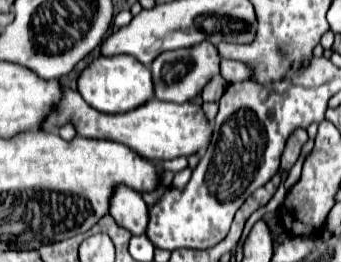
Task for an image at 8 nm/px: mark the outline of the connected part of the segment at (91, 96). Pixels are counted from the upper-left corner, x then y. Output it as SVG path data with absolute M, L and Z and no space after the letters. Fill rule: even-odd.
M115 55L115 57L97 57L79 77L79 93L87 105L101 113L127 113L147 103L155 95L155 85L151 77L151 69L139 63L131 55Z

